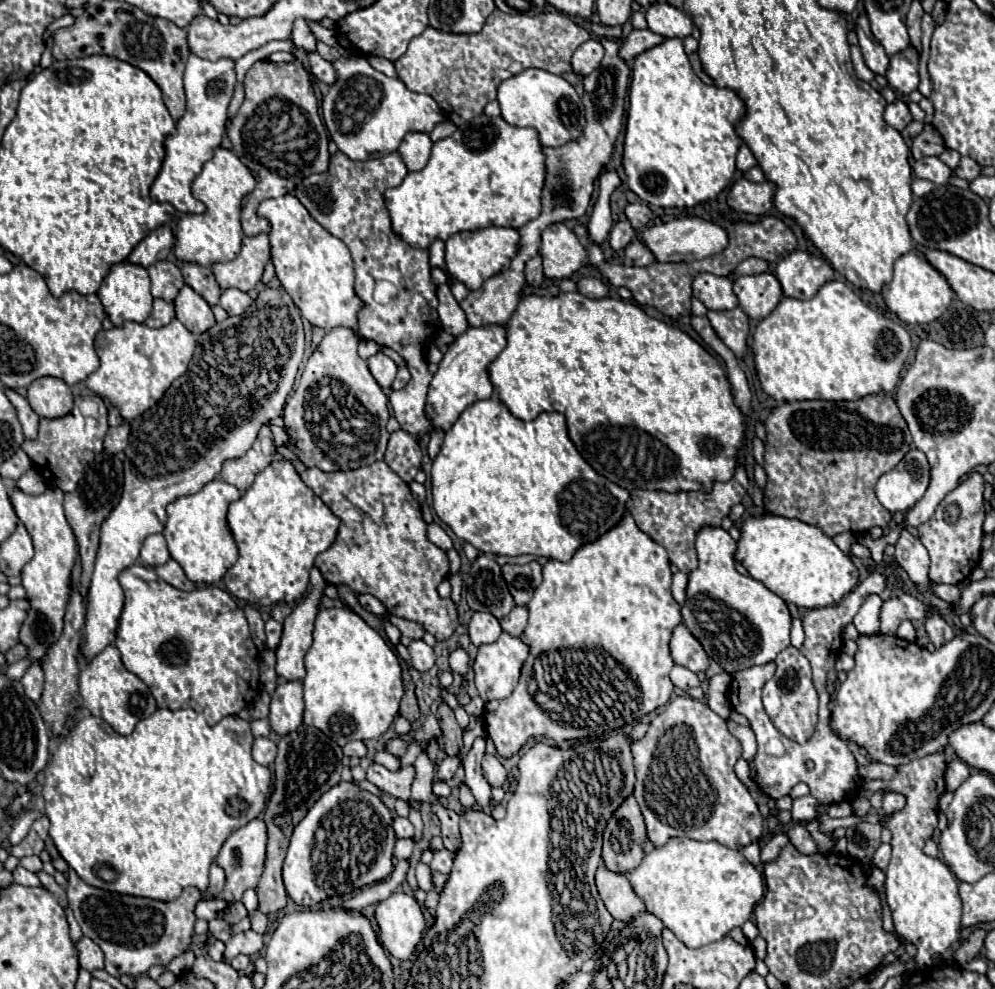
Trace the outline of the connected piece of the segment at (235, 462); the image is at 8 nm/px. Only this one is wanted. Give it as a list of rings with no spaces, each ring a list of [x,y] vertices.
[[[263,425],[257,441],[243,457],[229,459],[223,463],[221,479],[225,483],[235,485],[241,493],[245,493],[251,487],[255,475],[261,473],[273,461],[275,455],[277,455],[277,451],[275,451],[275,443],[273,443],[273,433],[271,433],[269,425]]]

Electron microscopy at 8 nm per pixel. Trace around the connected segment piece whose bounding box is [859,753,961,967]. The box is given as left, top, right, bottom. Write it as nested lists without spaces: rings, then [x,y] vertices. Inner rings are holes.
[[[931,753],[907,765],[899,765],[897,775],[891,781],[873,779],[865,781],[859,787],[859,793],[873,793],[873,787],[881,787],[901,793],[907,799],[905,807],[899,813],[893,813],[882,823],[893,835],[893,855],[885,871],[885,897],[897,935],[917,947],[914,958],[919,967],[932,966],[934,955],[947,951],[961,933],[961,899],[957,893],[957,877],[943,861],[923,853],[925,841],[931,839],[937,827],[939,797],[947,791],[945,767],[945,753]]]

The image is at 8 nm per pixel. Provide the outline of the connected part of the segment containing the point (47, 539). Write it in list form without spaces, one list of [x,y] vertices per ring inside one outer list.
[[[49,487],[45,493],[33,497],[27,493],[21,493],[19,489],[13,489],[11,503],[15,507],[17,517],[27,527],[29,535],[33,537],[35,555],[27,565],[21,569],[21,585],[27,591],[27,599],[31,603],[29,613],[21,625],[19,641],[27,647],[29,659],[33,663],[43,663],[43,657],[47,657],[47,649],[59,641],[63,633],[63,617],[67,603],[73,593],[71,585],[71,571],[77,559],[77,543],[75,535],[63,515],[63,491]]]

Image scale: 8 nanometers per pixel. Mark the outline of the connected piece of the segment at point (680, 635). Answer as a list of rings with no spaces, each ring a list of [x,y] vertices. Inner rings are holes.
[[[679,623],[673,629],[671,657],[677,665],[683,665],[695,673],[707,671],[707,667],[709,667],[709,657],[707,657],[705,649],[699,645],[699,641],[693,637],[693,633],[683,623]]]

